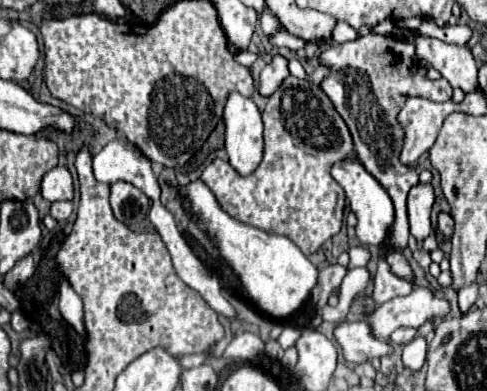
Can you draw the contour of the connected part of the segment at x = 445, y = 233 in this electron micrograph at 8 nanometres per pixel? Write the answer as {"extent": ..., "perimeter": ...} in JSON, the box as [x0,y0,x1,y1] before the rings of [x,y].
{"extent":[437,213,453,239],"perimeter":[[[441,213],[439,215],[439,223],[437,223],[437,233],[447,239],[451,233],[453,233],[453,217],[447,215],[447,213]]]}

